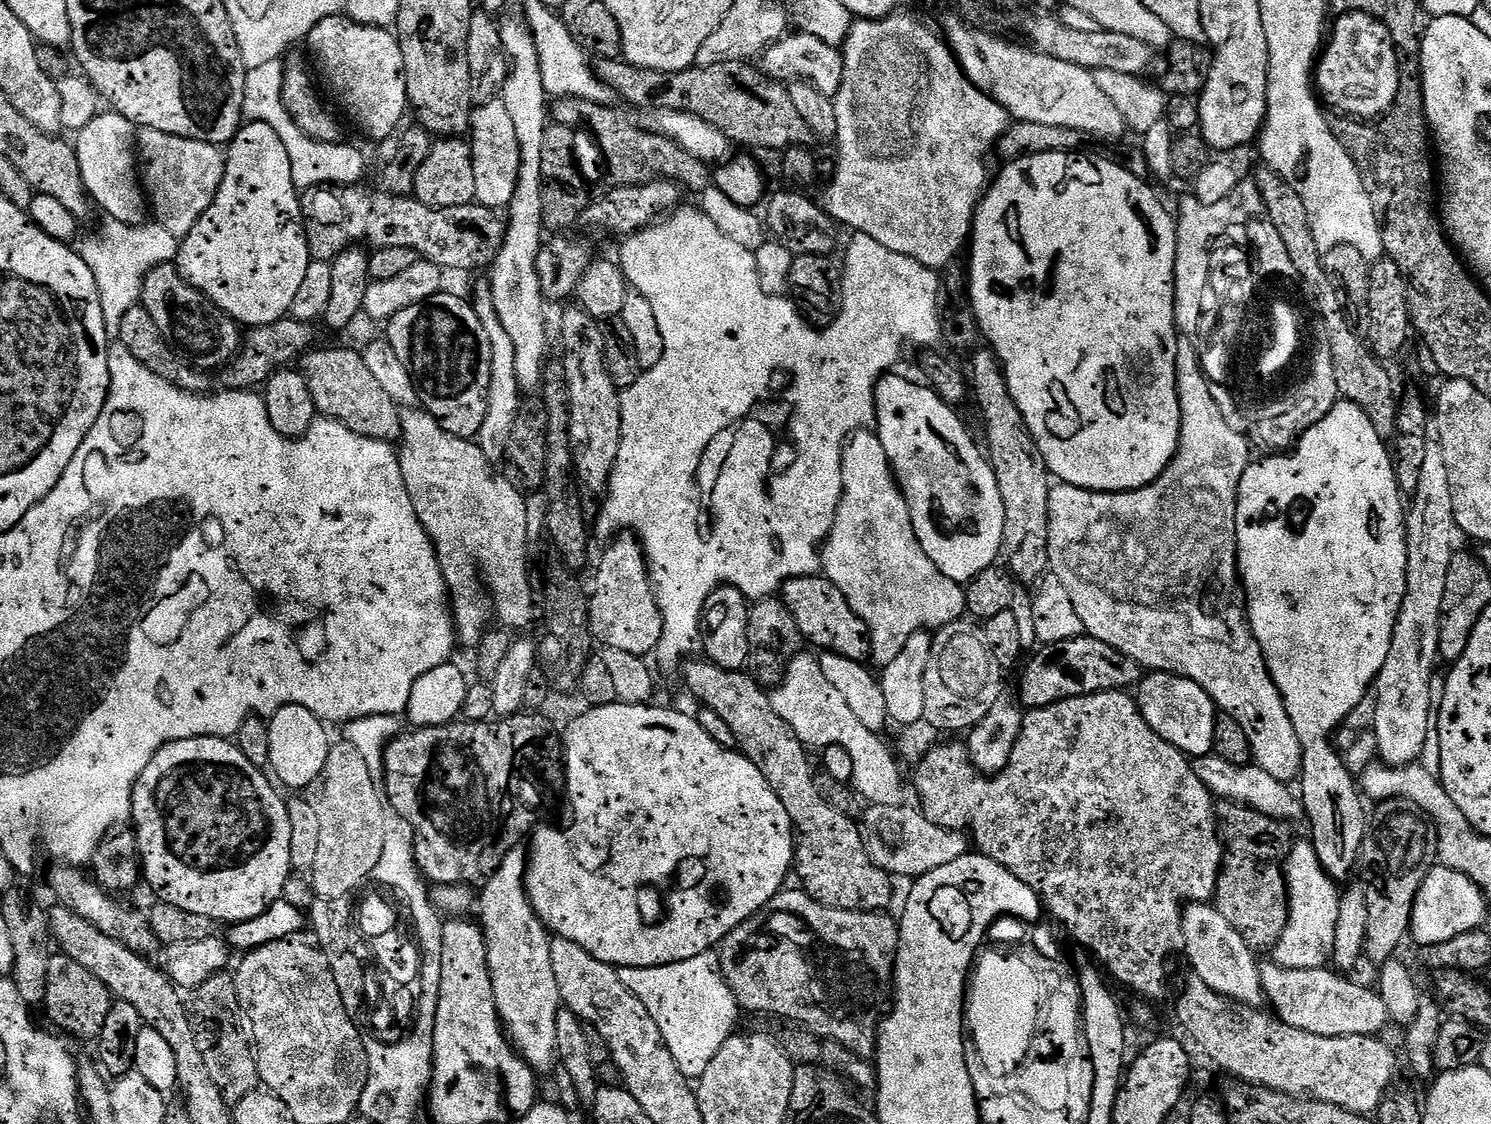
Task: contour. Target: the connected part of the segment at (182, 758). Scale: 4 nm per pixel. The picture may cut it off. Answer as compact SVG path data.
M199 736L189 740L175 740L162 746L154 754L154 758L150 758L146 770L142 770L132 791L130 820L131 823L136 823L134 831L140 847L143 879L146 884L148 880L149 886L160 895L157 897L163 903L178 906L178 910L190 910L190 914L206 914L206 918L214 918L229 926L241 923L246 919L257 918L272 903L283 897L286 882L294 871L290 854L290 814L285 797L282 798L276 793L277 785L271 779L268 781L264 775L265 773L261 769L251 764L249 758L246 758L242 750L231 739L218 736Z

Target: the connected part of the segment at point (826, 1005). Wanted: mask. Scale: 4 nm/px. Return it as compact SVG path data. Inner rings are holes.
M782 890L719 945L720 970L734 998L745 1013L786 1016L824 1040L836 1040L854 1054L875 1057L880 1007L894 988L896 955L900 949L899 923L891 920L887 911L842 910L818 902L803 890L788 891Z

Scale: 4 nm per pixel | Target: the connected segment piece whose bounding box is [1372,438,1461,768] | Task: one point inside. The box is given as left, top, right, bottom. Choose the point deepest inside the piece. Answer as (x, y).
(1405, 717)

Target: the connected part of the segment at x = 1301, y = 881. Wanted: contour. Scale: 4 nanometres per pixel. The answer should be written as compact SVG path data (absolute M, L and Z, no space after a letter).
M1297 842L1282 862L1284 880L1288 884L1288 921L1282 938L1270 949L1271 959L1290 970L1314 970L1331 961L1334 934L1338 930L1338 910L1342 895L1337 881L1324 869L1318 850L1311 842Z

